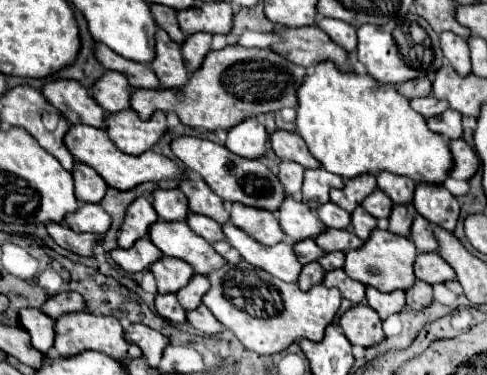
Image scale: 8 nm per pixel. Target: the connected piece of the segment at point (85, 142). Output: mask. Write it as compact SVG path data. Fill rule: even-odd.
M87 124L71 126L69 132L65 134L65 146L75 156L75 160L81 160L81 162L89 164L91 168L95 168L99 172L99 176L107 182L107 186L113 186L113 188L119 188L119 190L135 188L141 182L159 182L159 180L165 180L165 178L181 176L181 170L167 156L157 154L153 150L143 152L141 156L129 156L129 154L121 152L119 148L115 148L113 142L107 138L107 134L103 130L87 126Z

